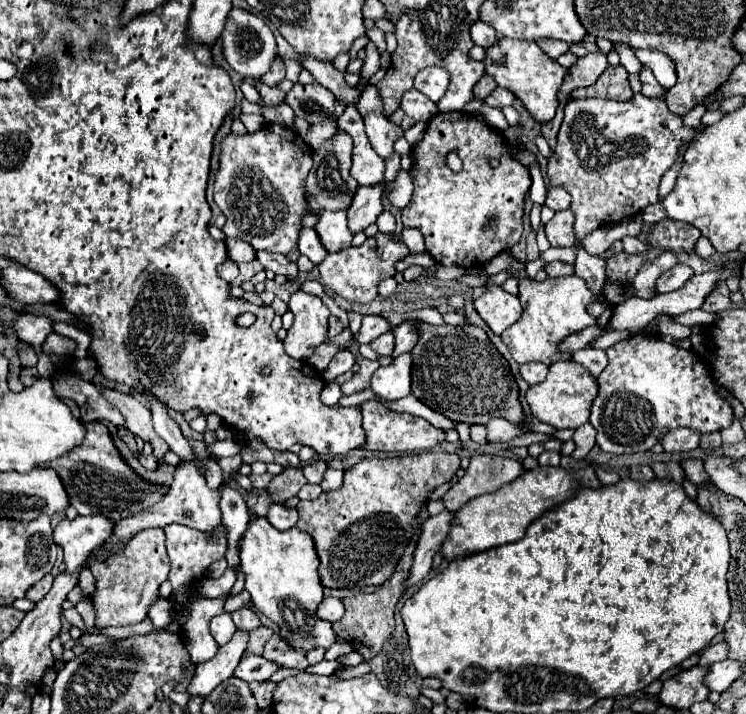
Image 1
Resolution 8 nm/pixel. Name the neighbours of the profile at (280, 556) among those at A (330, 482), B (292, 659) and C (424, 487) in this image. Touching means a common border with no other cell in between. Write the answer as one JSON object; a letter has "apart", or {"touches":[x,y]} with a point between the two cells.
{"A":"apart","B":{"touches":[290,644]},"C":{"touches":[315,552]}}

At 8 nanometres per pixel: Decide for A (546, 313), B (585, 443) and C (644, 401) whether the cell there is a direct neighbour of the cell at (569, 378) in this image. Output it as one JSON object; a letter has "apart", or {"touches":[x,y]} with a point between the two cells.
{"A":{"touches":[560,360]},"B":{"touches":[580,425]},"C":{"touches":[594,399]}}

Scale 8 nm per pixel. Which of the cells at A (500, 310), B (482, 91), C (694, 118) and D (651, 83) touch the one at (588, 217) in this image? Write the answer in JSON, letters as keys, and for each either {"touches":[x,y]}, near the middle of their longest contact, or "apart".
{"A":"apart","B":"apart","C":{"touches":[687,126]},"D":{"touches":[652,97]}}

